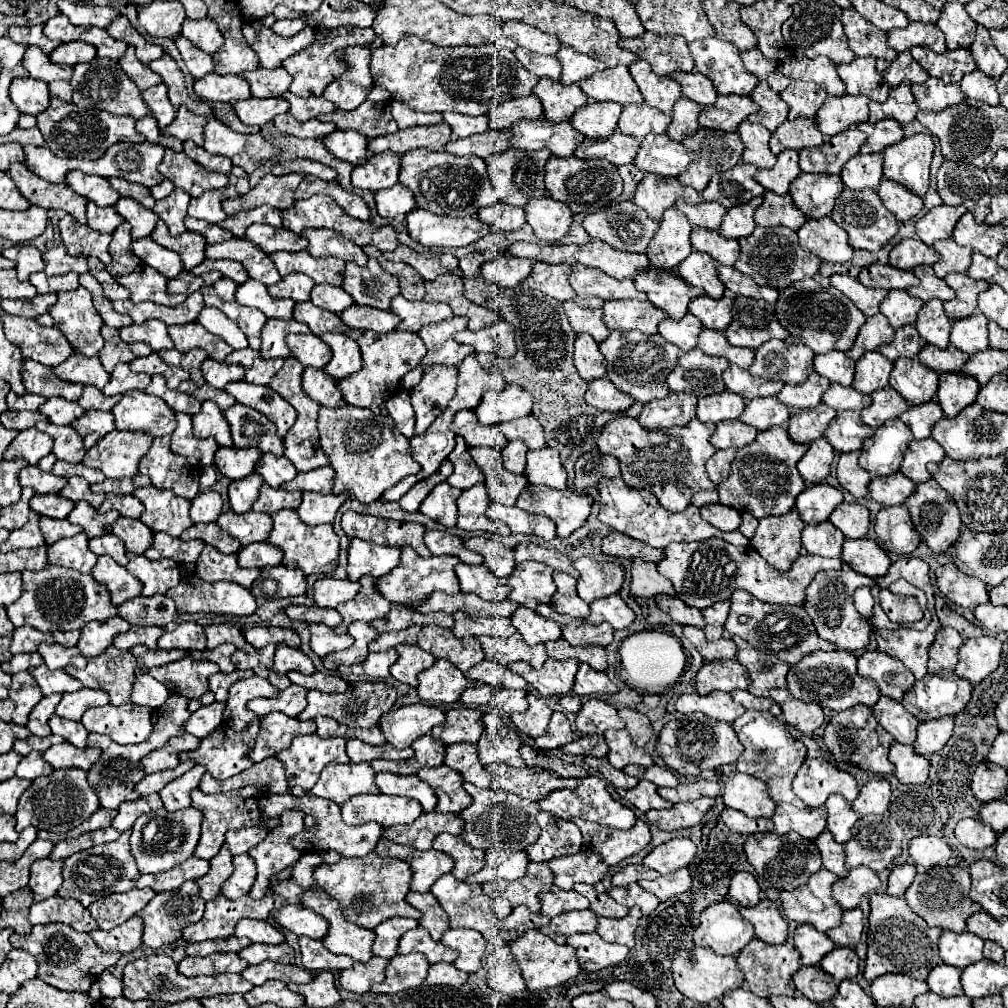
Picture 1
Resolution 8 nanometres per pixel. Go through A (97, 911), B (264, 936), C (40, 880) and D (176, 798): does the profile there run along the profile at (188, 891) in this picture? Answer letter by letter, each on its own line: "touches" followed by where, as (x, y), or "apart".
A: touches (146, 903)
B: apart
C: apart
D: apart

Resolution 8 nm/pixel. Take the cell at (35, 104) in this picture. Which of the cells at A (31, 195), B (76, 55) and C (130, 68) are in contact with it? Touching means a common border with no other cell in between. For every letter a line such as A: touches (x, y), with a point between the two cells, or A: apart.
A: apart
B: apart
C: apart

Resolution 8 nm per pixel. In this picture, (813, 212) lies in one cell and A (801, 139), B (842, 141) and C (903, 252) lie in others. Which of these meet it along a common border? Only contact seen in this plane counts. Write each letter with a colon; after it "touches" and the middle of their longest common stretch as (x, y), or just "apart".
A: apart
B: touches (820, 173)
C: apart

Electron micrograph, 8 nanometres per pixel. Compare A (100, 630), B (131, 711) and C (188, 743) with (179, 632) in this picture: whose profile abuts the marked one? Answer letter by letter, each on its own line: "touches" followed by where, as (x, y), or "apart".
A: apart
B: apart
C: apart

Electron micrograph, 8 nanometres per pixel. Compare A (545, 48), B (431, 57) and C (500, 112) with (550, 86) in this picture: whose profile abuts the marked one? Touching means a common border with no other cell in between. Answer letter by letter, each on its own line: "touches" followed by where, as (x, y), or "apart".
A: apart
B: touches (534, 85)
C: touches (540, 102)

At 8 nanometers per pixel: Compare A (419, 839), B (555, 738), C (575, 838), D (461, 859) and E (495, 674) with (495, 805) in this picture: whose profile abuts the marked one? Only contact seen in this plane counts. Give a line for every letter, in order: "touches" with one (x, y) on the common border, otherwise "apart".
A: touches (464, 823)
B: apart
C: touches (539, 830)
D: touches (470, 844)
E: apart

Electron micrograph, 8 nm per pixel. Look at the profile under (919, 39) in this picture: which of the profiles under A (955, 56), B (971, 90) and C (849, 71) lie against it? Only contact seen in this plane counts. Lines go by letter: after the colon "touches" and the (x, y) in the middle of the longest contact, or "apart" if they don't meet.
A: touches (928, 48)
B: apart
C: apart

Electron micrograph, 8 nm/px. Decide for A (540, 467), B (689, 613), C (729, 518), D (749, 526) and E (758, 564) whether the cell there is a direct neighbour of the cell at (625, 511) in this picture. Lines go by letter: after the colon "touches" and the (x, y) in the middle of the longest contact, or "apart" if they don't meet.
A: apart
B: apart
C: touches (712, 525)
D: touches (743, 534)
E: touches (707, 538)

